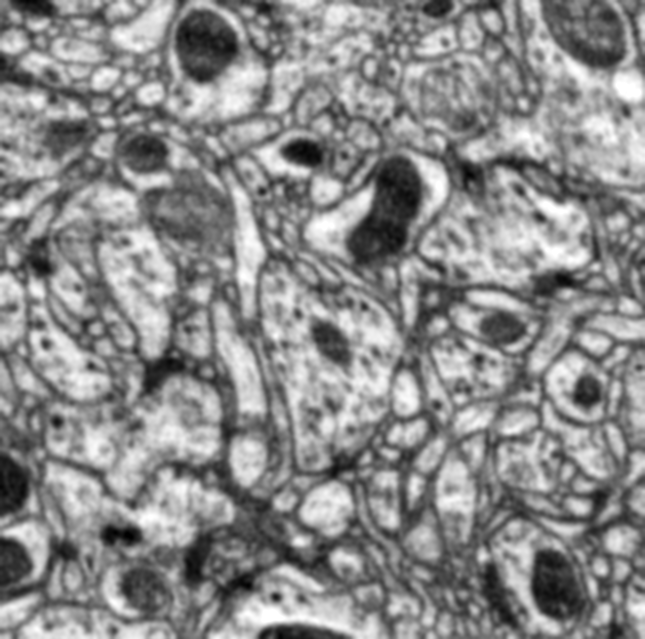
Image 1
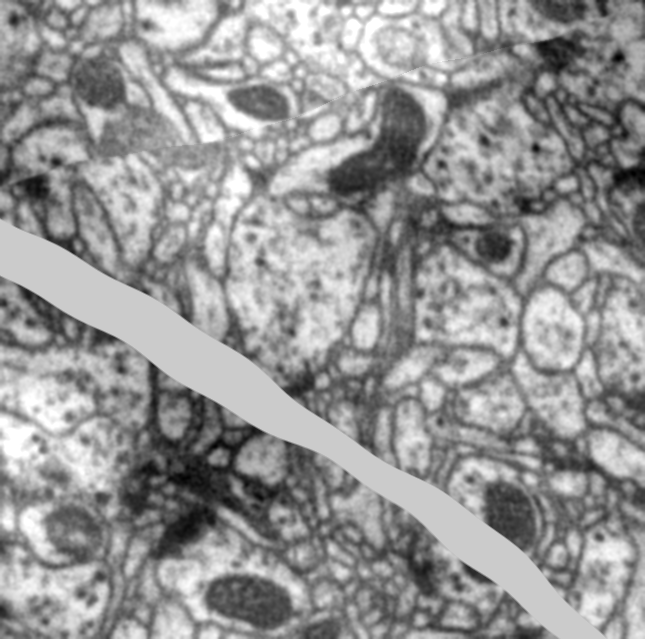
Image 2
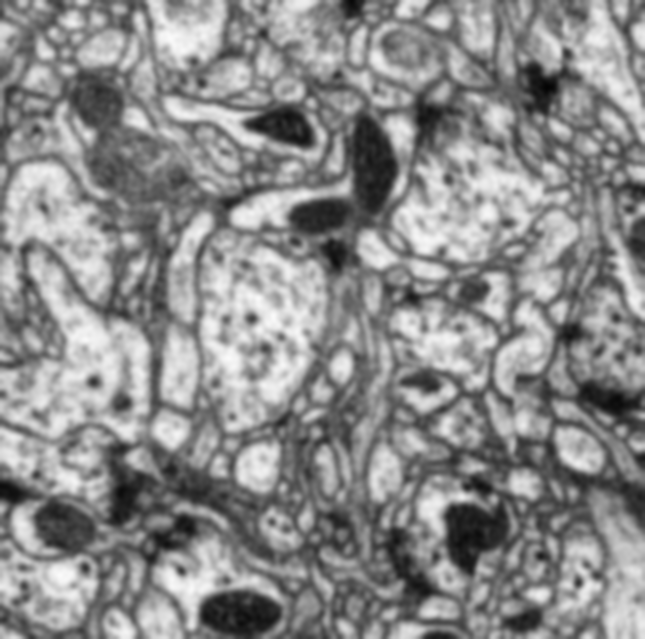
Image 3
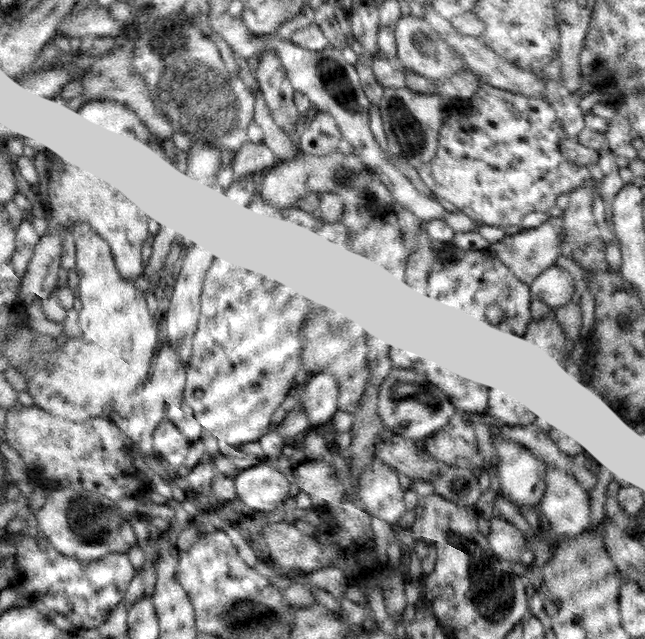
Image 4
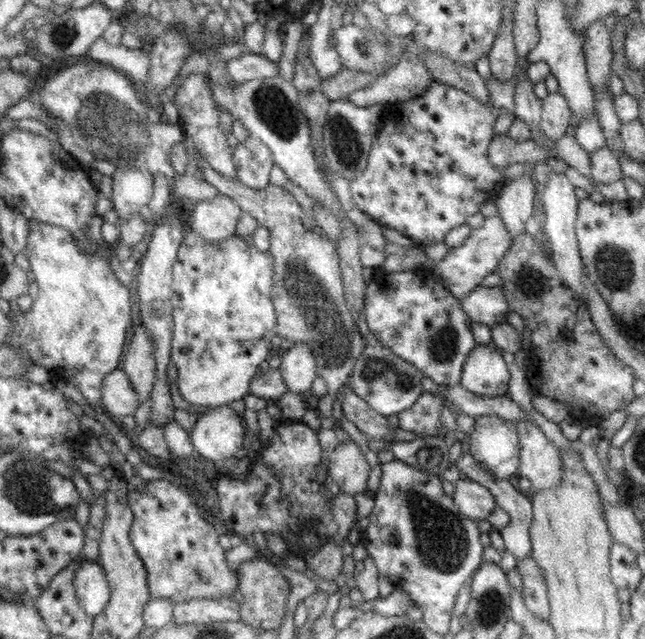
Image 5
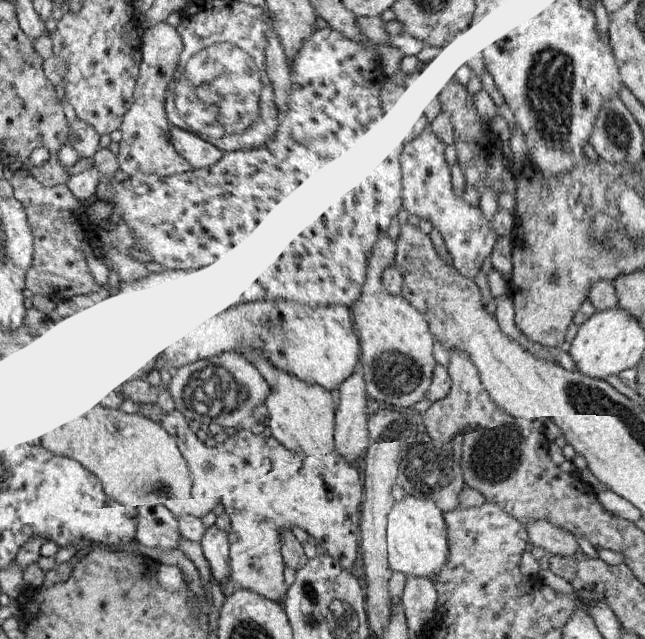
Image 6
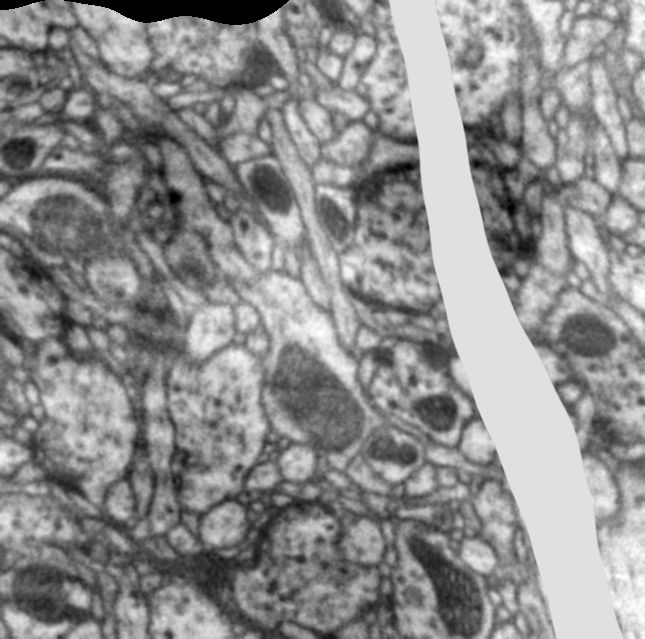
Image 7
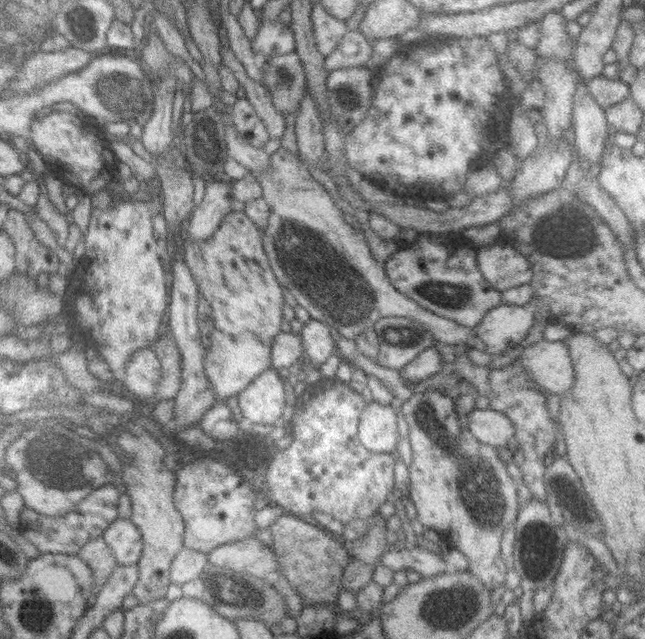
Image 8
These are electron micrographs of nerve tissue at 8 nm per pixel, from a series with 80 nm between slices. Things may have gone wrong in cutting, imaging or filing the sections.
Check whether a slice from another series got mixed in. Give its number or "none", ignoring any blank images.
6

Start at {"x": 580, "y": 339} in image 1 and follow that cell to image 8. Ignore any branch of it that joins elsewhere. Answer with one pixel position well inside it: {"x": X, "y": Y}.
{"x": 506, "y": 271}

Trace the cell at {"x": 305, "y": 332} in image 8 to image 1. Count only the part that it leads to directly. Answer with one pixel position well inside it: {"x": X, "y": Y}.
{"x": 406, "y": 395}

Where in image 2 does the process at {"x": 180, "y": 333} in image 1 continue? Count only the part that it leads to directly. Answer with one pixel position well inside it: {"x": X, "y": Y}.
{"x": 166, "y": 251}

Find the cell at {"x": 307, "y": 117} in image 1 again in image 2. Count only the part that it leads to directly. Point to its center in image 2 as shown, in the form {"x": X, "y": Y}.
{"x": 265, "y": 46}

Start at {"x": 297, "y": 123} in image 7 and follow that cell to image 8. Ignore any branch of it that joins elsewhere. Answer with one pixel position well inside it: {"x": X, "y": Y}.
{"x": 328, "y": 34}

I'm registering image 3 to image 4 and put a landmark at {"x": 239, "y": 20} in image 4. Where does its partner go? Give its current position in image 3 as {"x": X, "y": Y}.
{"x": 167, "y": 91}

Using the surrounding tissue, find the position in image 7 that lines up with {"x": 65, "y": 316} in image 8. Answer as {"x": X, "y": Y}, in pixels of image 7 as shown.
{"x": 38, "y": 462}

